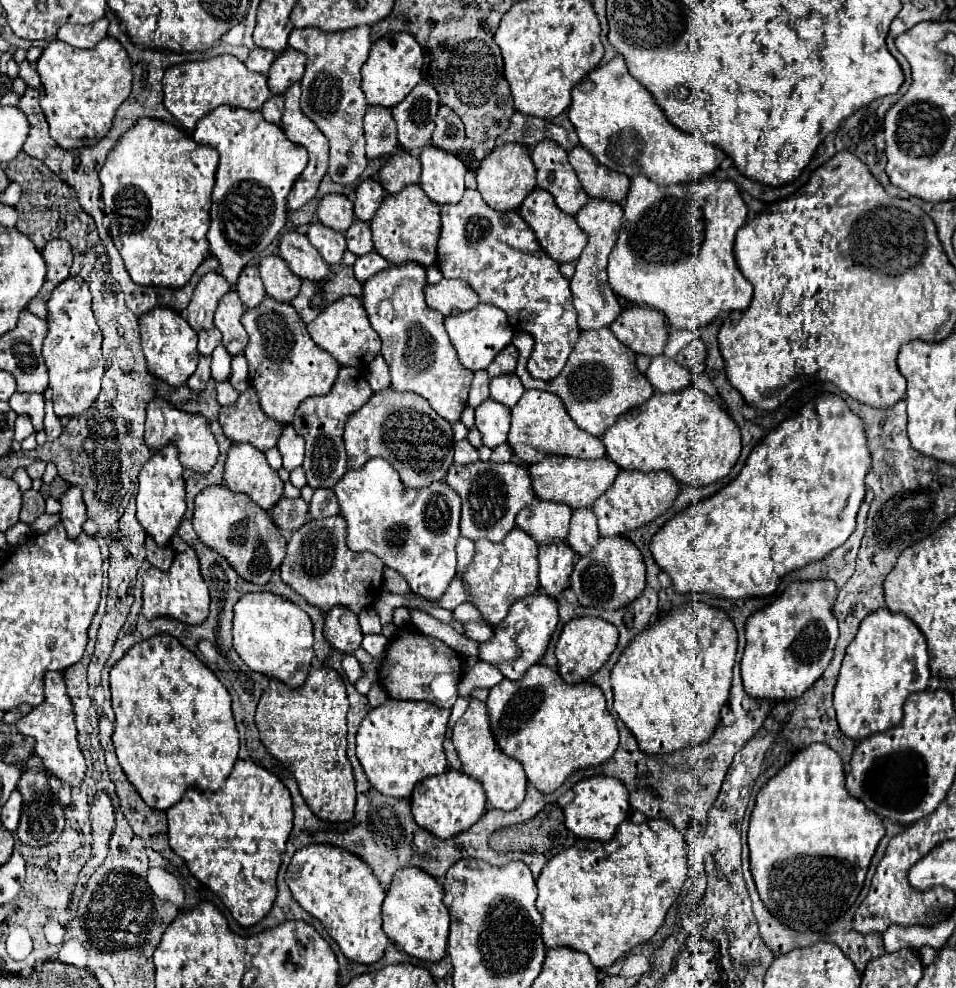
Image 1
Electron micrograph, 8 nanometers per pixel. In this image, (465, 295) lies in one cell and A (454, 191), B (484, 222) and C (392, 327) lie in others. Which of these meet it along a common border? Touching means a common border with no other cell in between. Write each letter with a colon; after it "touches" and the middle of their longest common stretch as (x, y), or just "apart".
A: apart
B: touches (468, 286)
C: touches (429, 305)

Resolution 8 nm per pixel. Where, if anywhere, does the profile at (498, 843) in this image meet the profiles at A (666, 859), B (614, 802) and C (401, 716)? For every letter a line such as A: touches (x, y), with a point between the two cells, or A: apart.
A: touches (563, 849)
B: touches (567, 826)
C: apart

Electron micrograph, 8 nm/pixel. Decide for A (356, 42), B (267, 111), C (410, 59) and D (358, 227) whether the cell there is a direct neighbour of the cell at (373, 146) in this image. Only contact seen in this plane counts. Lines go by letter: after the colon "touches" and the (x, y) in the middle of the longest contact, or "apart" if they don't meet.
A: touches (364, 133)
B: apart
C: touches (380, 105)
D: apart

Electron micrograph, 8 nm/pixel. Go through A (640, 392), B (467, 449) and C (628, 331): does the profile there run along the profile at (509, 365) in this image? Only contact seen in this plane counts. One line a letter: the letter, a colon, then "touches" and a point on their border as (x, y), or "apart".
A: touches (517, 356)
B: apart
C: apart

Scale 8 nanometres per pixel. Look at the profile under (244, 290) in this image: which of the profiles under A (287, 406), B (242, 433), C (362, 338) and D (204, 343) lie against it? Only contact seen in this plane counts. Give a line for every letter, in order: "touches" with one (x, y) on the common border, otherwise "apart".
A: touches (258, 305)
B: apart
C: apart
D: apart

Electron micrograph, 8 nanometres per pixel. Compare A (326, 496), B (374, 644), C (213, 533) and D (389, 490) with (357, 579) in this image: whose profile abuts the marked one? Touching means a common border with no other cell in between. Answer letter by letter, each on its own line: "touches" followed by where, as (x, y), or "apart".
A: touches (324, 517)
B: apart
C: touches (284, 553)
D: touches (358, 551)

